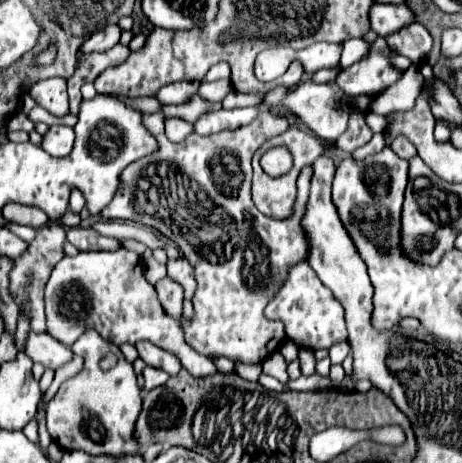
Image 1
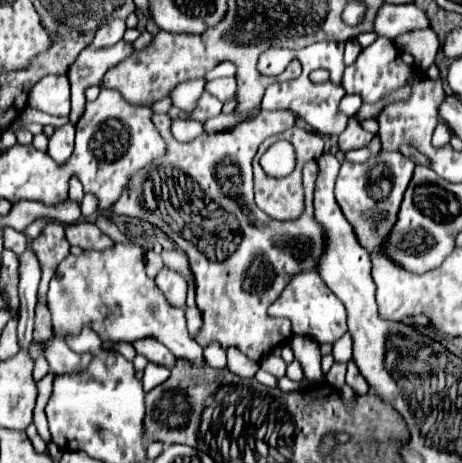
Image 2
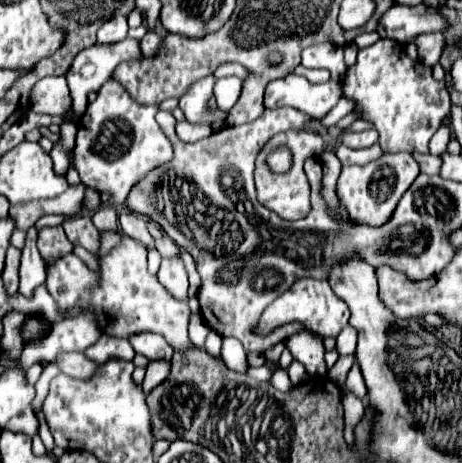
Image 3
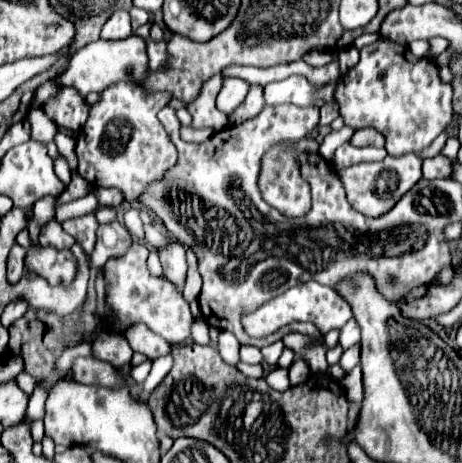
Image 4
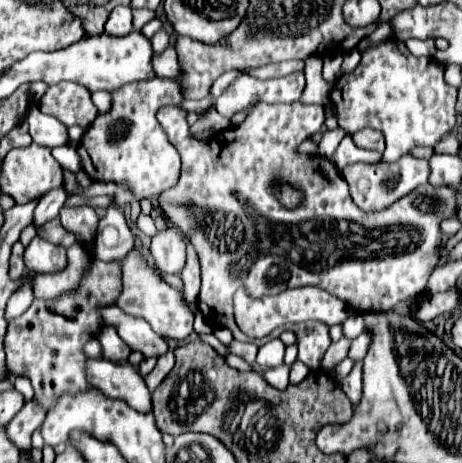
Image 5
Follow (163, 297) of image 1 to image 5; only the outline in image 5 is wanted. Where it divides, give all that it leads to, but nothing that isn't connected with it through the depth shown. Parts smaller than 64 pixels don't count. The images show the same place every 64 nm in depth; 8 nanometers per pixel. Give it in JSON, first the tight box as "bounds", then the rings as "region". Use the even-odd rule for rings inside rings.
{"bounds":[150,228,186,274],"region":[[[176,228],[160,230],[152,238],[150,252],[160,270],[166,274],[180,274],[186,264],[186,242]]]}

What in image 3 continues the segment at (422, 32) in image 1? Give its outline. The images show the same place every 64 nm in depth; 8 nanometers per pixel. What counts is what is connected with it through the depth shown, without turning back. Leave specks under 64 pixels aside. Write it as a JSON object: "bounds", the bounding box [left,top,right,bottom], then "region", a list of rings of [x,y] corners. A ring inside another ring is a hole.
{"bounds":[410,32,444,66],"region":[[[430,32],[430,34],[418,34],[416,38],[410,40],[418,48],[418,60],[434,66],[440,60],[442,46],[444,46],[444,36],[440,32]]]}

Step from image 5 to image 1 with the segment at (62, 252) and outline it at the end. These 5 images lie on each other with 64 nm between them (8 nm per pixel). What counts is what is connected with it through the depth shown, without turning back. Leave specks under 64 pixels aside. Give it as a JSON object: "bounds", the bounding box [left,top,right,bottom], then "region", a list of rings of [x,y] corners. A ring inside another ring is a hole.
{"bounds":[44,248,218,378],"region":[[[120,248],[116,252],[80,252],[74,258],[64,256],[50,274],[44,302],[46,332],[68,348],[72,348],[78,336],[86,330],[96,330],[104,340],[118,346],[126,342],[114,342],[114,338],[128,338],[128,344],[148,340],[178,356],[182,366],[196,378],[218,372],[210,358],[200,356],[184,342],[180,322],[164,314],[154,286],[144,278],[142,260],[132,250]]]}

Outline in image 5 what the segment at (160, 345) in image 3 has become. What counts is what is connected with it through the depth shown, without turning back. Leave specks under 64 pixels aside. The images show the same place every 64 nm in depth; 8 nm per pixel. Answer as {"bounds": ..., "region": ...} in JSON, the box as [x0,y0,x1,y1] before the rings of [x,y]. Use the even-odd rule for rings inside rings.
{"bounds":[100,306,168,358],"region":[[[118,306],[100,308],[100,314],[106,324],[112,324],[118,330],[120,338],[130,346],[130,350],[142,352],[144,356],[156,356],[156,358],[168,352],[166,340],[160,338],[144,318],[128,316]]]}

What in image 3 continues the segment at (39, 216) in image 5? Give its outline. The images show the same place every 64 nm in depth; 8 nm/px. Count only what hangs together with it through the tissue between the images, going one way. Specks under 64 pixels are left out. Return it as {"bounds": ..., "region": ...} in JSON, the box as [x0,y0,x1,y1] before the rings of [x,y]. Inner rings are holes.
{"bounds":[18,228,46,298],"region":[[[30,228],[26,236],[26,246],[22,250],[22,260],[20,260],[20,288],[18,290],[26,298],[32,298],[34,290],[46,280],[46,268],[36,248],[36,238],[38,238],[36,228]]]}

